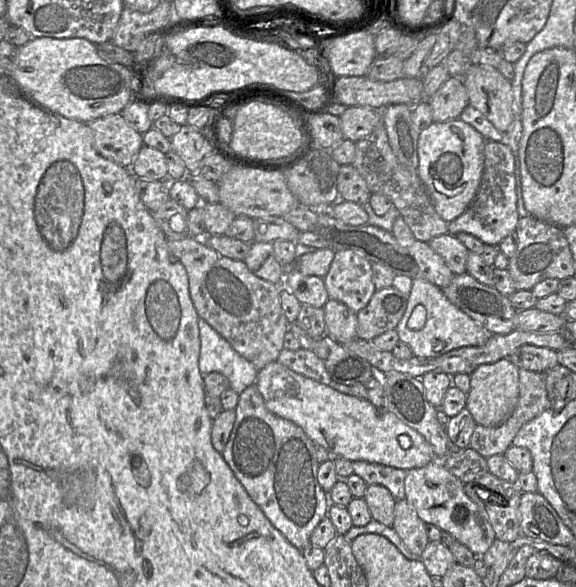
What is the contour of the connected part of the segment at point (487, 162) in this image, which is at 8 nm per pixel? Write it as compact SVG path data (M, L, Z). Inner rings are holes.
M486 140L484 145L484 167L479 188L466 210L455 220L449 222L448 233L471 234L486 245L499 243L516 230L519 221L517 210L515 160L510 147L501 142Z

